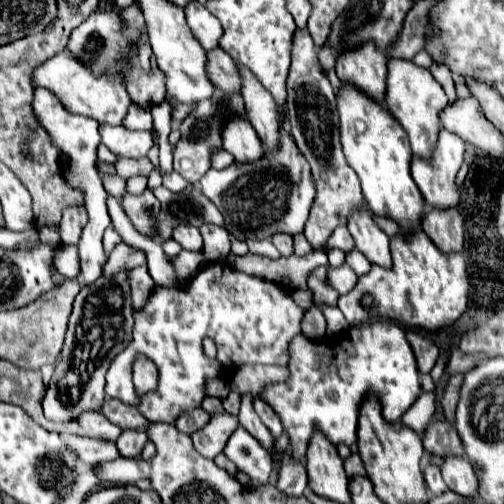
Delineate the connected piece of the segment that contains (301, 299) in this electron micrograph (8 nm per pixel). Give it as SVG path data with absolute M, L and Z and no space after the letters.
M297 290L293 293L294 301L298 306L300 306L304 310L307 310L312 306L312 296L313 293L311 290Z

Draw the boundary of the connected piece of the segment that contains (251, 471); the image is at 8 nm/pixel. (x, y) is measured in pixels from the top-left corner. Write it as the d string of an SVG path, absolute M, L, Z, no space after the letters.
M241 425L229 437L223 453L237 465L237 469L247 473L255 483L267 483L269 481L271 471L273 471L271 455Z

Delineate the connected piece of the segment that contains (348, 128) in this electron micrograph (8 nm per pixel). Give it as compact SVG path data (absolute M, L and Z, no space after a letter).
M349 85L341 87L341 93L337 95L337 109L341 117L341 143L345 159L361 181L369 211L373 215L393 219L401 227L403 235L411 235L423 219L425 201L411 177L413 151L409 149L407 133L401 125L397 125L385 107L377 105Z

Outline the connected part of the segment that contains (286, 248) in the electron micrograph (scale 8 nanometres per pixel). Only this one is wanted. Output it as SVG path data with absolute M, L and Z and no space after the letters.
M277 233L273 235L273 245L279 249L279 253L283 257L289 257L293 253L293 237L291 235L283 235L283 233Z

